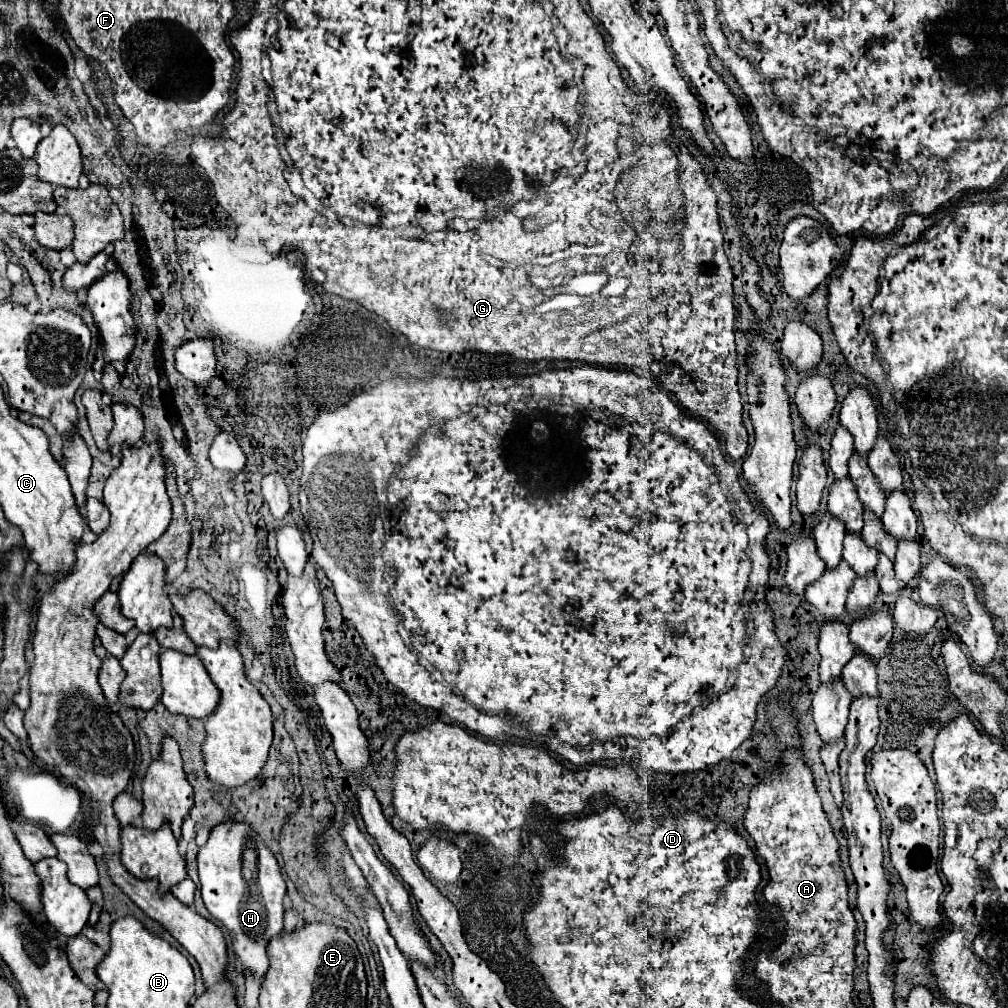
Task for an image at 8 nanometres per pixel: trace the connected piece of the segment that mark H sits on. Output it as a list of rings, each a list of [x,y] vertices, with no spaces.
[[[226,821],[216,825],[210,831],[206,845],[200,847],[198,871],[206,909],[228,929],[244,969],[262,977],[268,969],[266,943],[282,933],[284,921],[282,901],[286,895],[286,883],[274,853],[248,823]]]

